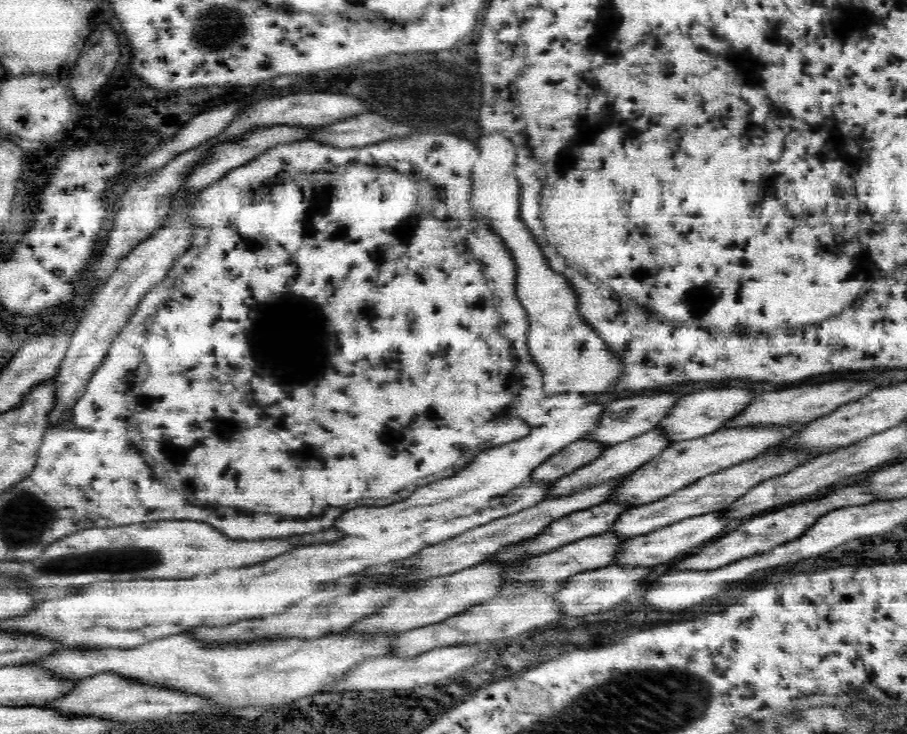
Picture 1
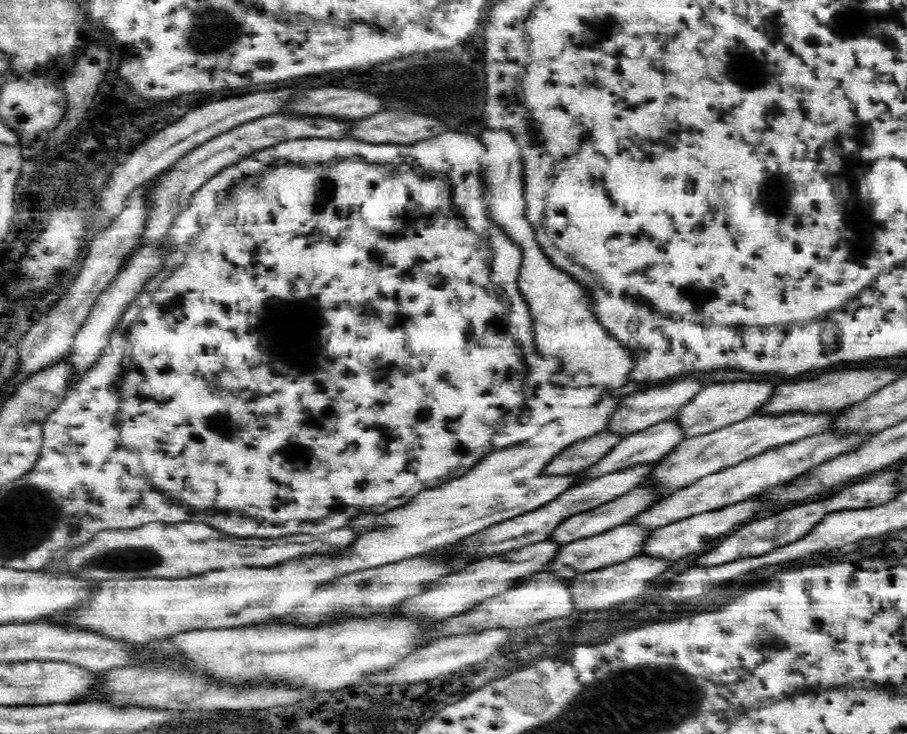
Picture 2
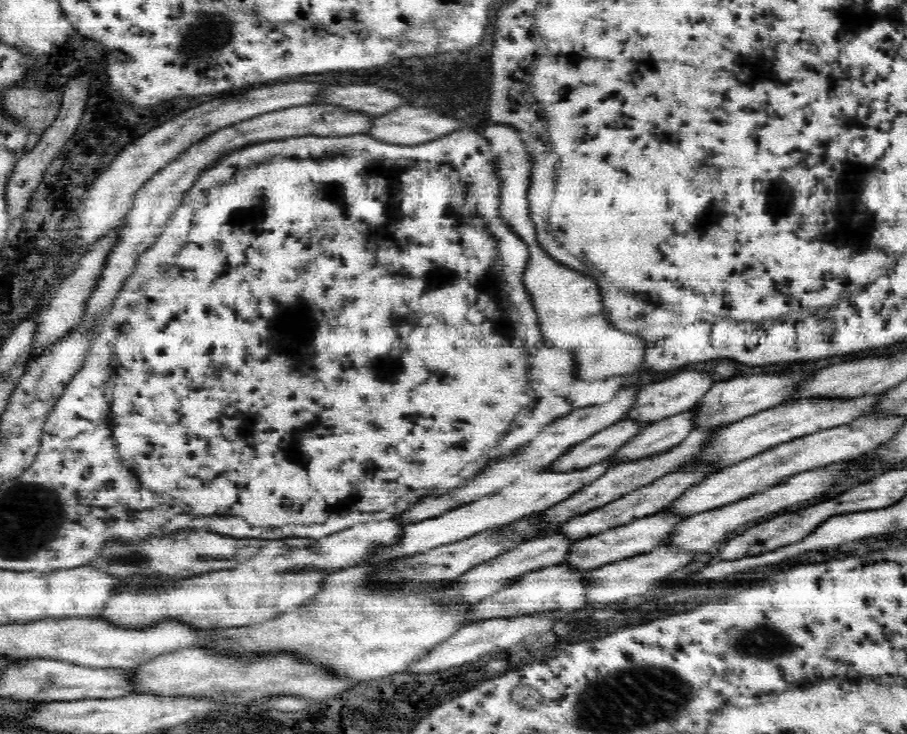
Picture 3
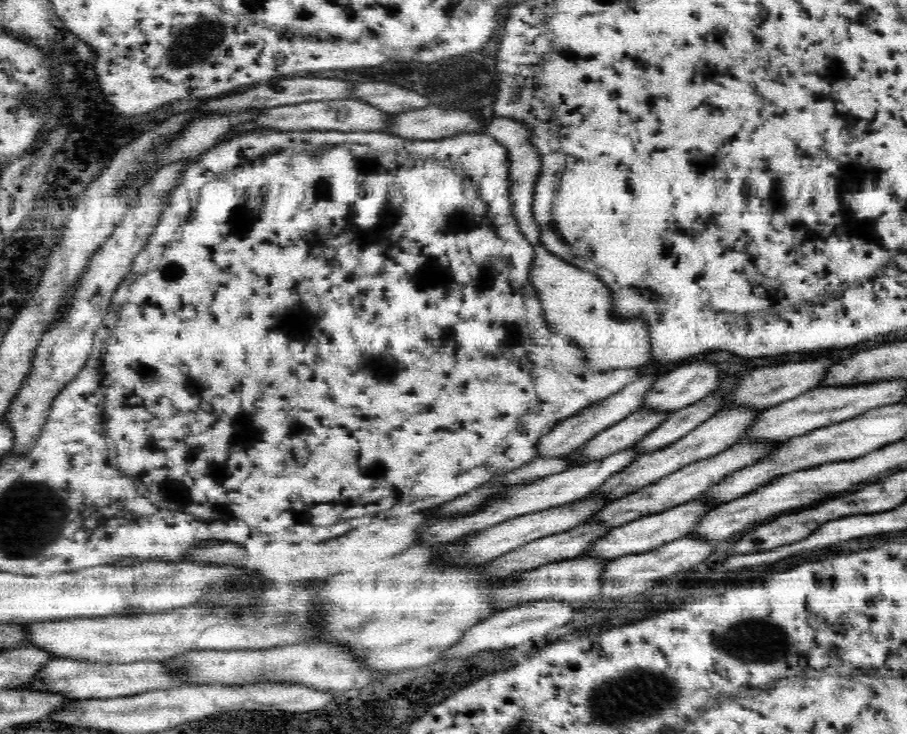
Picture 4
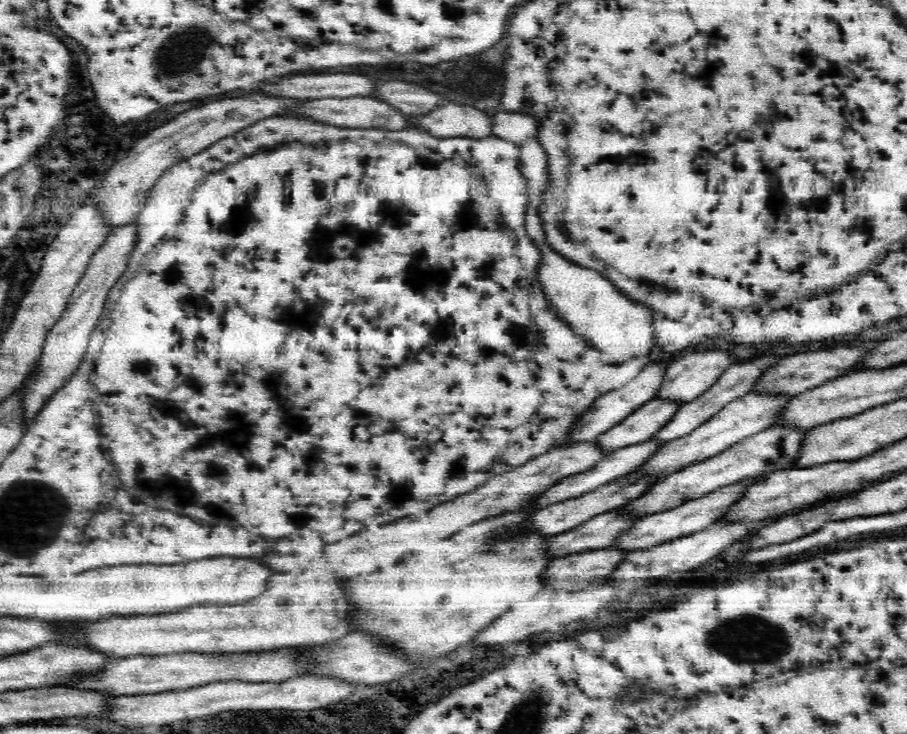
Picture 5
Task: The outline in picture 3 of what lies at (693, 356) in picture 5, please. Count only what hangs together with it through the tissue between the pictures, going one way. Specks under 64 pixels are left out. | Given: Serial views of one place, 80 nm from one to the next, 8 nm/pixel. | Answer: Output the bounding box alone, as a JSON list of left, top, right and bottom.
[624,370,717,422]

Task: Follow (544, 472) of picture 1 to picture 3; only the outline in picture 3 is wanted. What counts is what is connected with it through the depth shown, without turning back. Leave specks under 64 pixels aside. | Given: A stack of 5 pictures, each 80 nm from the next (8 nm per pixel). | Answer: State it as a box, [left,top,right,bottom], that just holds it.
[550,419,650,471]

